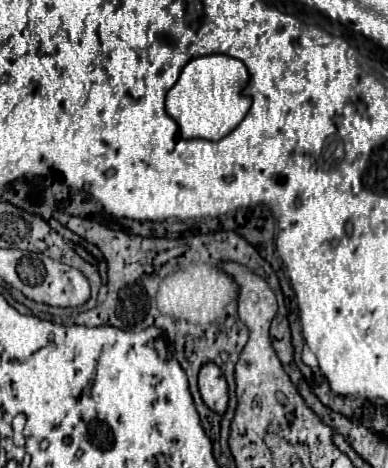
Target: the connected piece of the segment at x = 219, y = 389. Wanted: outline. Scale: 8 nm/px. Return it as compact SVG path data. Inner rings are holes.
M208 362L208 364L204 364L200 368L200 372L198 372L198 388L200 388L204 404L212 412L222 414L226 410L226 404L228 404L228 384L224 380L222 370L214 362Z

